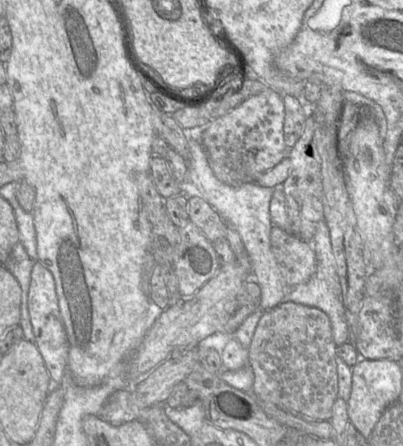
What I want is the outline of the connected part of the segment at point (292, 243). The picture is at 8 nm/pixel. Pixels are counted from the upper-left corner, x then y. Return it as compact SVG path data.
M272 226L270 245L279 270L289 287L305 283L316 271L316 255L311 243Z

